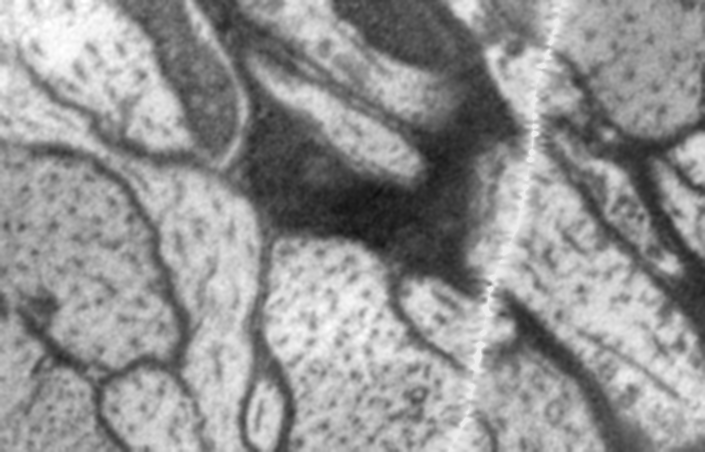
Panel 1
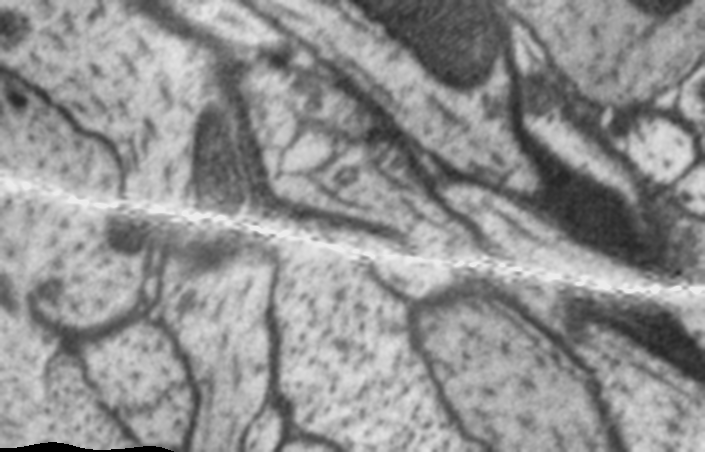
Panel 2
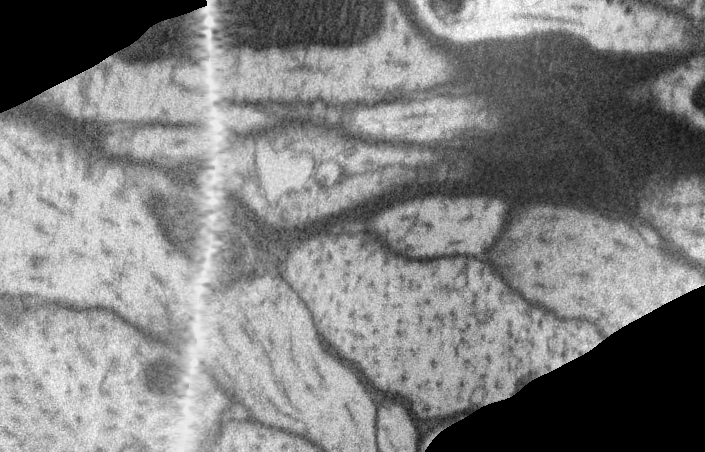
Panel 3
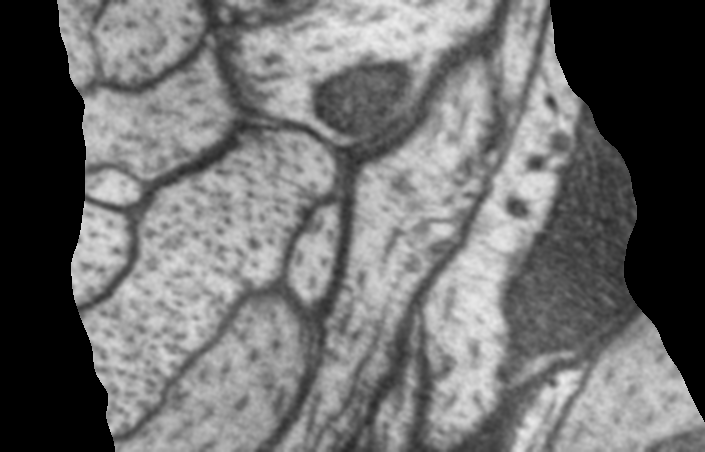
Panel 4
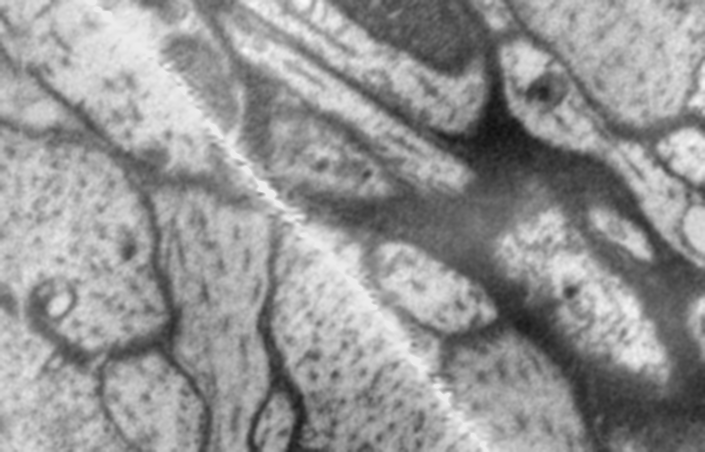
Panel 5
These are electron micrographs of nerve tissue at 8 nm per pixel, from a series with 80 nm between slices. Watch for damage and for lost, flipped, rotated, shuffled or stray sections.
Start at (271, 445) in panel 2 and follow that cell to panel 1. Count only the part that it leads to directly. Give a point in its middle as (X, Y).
(267, 417)

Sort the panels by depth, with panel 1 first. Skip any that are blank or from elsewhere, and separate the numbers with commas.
1, 5, 3, 2, 4

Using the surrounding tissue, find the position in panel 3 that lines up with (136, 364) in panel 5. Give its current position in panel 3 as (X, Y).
(242, 449)

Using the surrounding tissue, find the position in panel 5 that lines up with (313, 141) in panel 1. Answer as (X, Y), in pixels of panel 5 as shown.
(309, 123)

